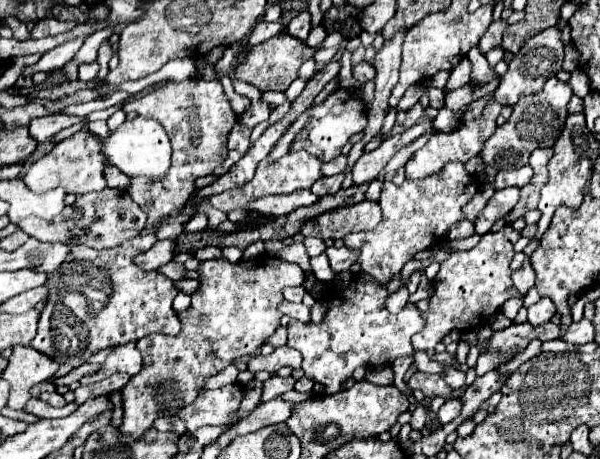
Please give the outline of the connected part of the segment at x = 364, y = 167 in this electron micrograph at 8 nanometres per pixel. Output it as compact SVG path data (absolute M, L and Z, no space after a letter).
M420 118L414 126L410 126L408 130L404 130L402 134L394 134L390 138L386 138L376 150L372 152L364 152L356 164L352 166L352 180L356 186L368 184L372 180L376 180L380 174L384 174L386 164L390 162L390 158L402 150L404 146L412 144L414 140L418 140L422 134L426 134L432 128L432 120L430 118Z

